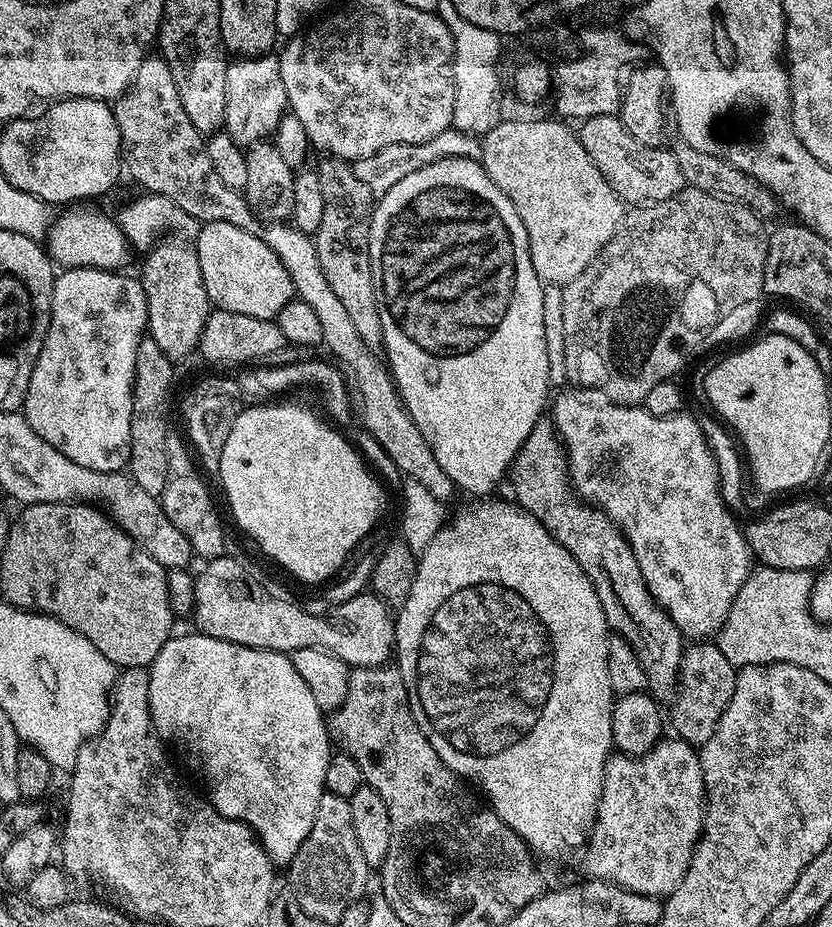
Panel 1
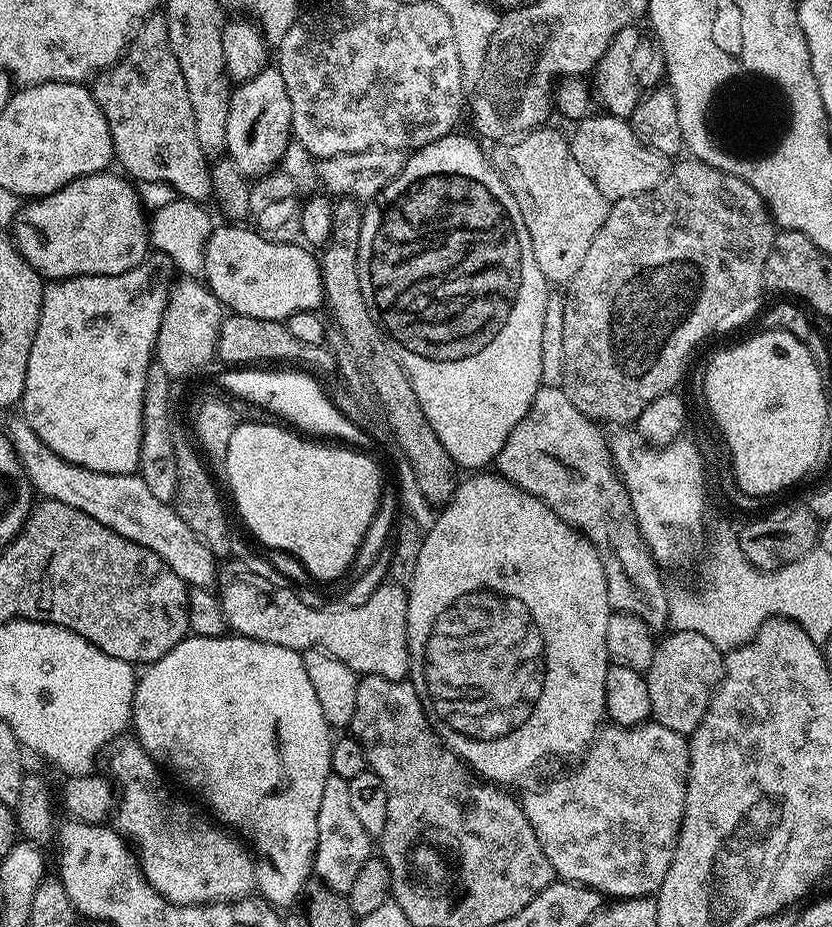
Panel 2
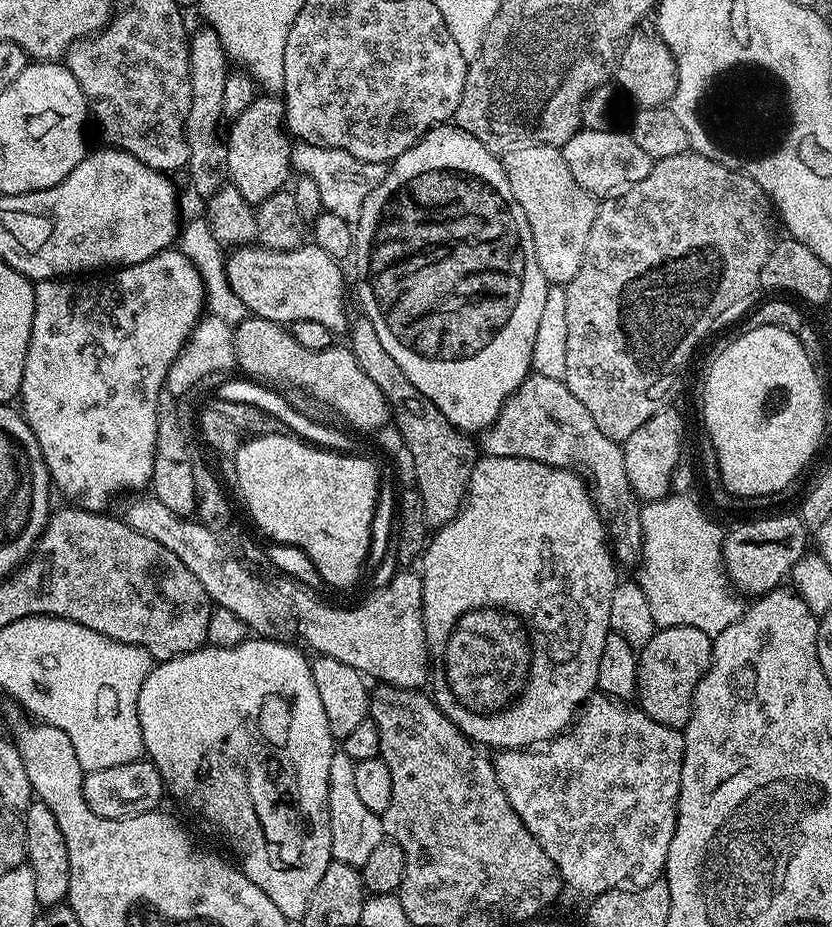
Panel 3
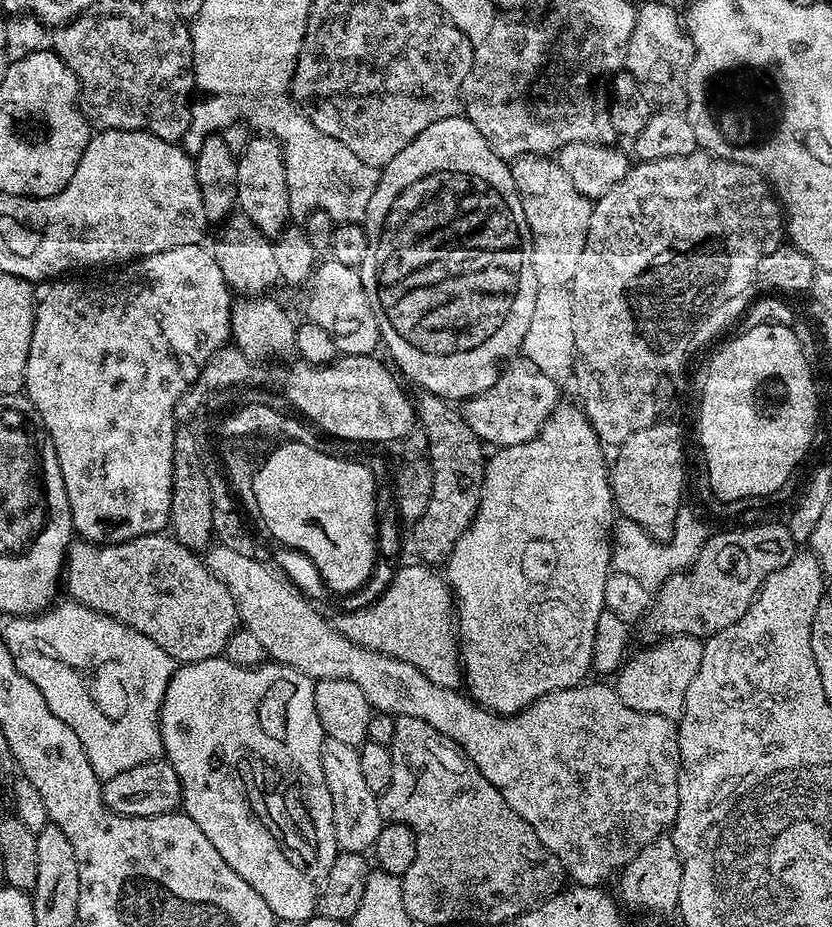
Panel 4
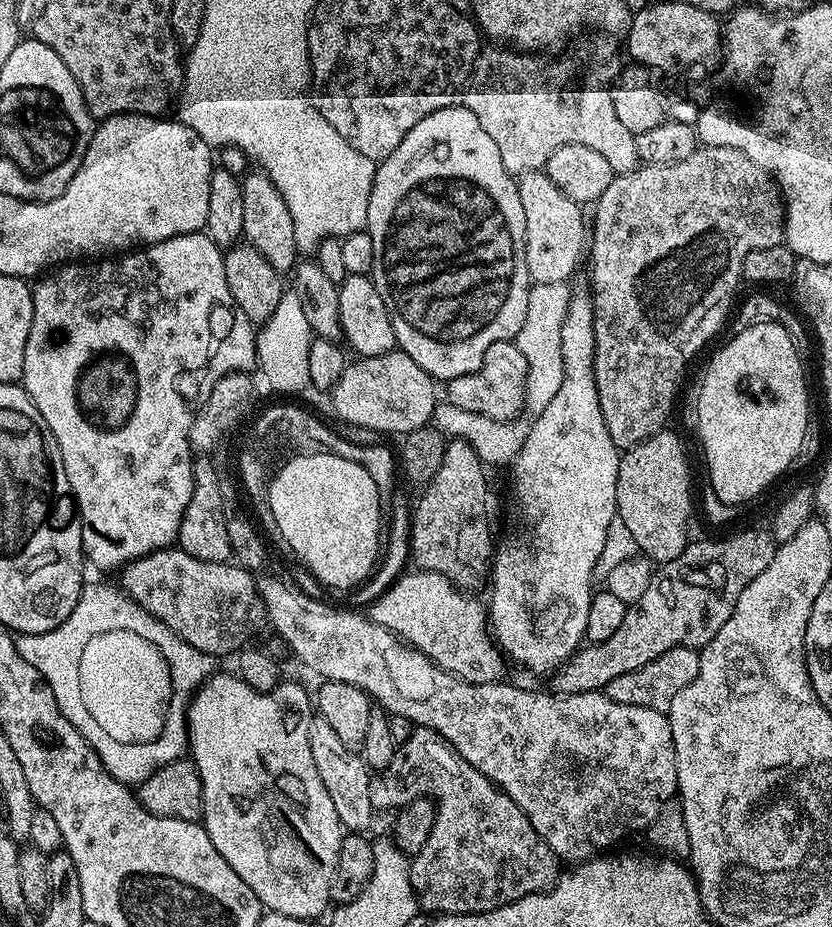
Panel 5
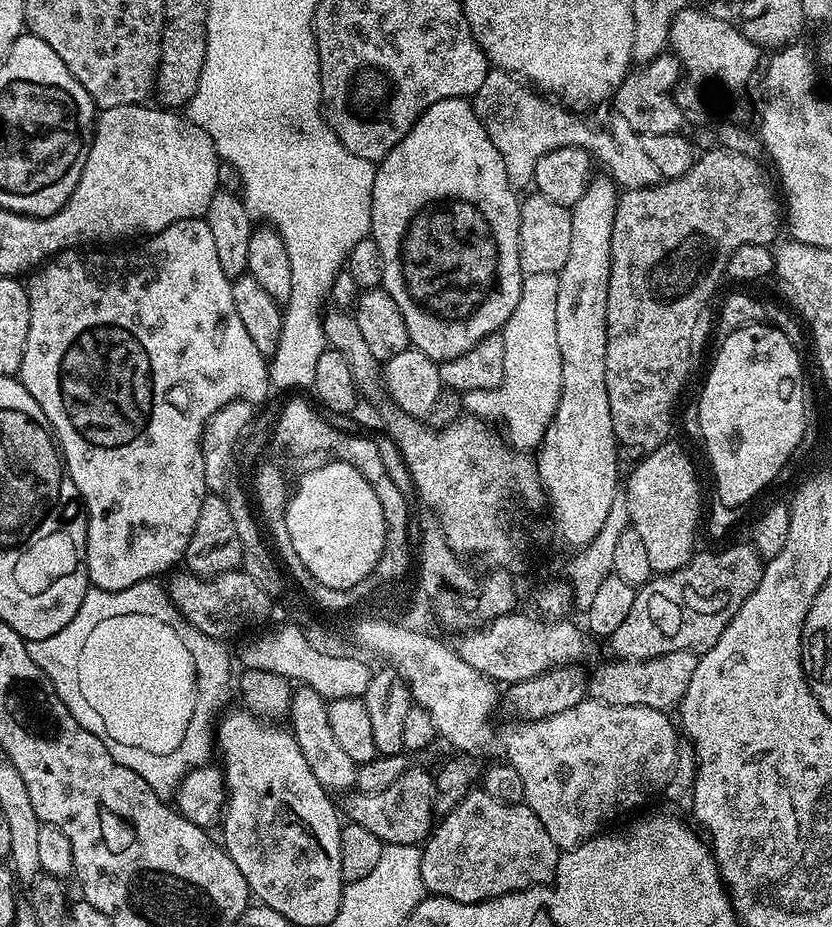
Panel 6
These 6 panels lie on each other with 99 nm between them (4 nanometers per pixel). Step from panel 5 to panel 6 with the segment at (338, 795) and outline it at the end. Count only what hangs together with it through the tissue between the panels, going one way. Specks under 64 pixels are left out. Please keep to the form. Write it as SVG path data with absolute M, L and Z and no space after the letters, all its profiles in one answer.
M300 686L293 691L292 705L288 711L290 731L306 763L310 766L311 773L317 778L324 789L329 793L347 793L356 788L357 765L342 751L342 746L334 739L334 730L330 730L330 718L328 717L328 701L318 695L314 689Z

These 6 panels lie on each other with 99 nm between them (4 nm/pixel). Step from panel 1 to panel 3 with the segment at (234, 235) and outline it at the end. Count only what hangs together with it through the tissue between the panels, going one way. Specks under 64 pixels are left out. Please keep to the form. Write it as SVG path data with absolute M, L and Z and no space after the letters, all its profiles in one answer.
M314 242L288 251L263 246L233 248L223 265L230 290L234 290L237 301L243 307L245 304L251 315L285 326L296 320L322 322L333 334L349 327L348 308L344 305L344 272L340 269L343 267Z

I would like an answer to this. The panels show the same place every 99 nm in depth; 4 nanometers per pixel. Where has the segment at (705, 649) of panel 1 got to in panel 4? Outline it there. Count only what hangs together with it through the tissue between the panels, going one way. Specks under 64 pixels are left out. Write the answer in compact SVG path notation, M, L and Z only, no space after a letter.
M665 636L659 642L652 642L641 652L633 651L615 673L614 687L618 698L642 714L658 714L678 718L686 702L686 690L702 666L704 640L698 636Z

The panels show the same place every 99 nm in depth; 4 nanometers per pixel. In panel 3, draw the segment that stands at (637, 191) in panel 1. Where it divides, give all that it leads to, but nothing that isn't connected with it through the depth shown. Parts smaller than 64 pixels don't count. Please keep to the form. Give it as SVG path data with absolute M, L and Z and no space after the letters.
M581 127L562 146L566 166L570 166L570 174L574 174L574 182L582 186L591 196L607 198L621 196L630 190L630 186L638 186L646 174L650 174L654 161L646 150L641 150L638 142L627 131L615 132L615 127L585 128Z

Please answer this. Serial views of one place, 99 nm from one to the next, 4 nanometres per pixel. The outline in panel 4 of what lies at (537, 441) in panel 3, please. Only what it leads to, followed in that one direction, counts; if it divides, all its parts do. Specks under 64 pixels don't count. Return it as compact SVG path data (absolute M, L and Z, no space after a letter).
M516 358L507 367L501 371L490 390L470 397L462 404L462 415L470 430L474 430L485 445L496 448L509 448L533 440L562 400L556 389L559 388L557 381L546 378L534 362Z

